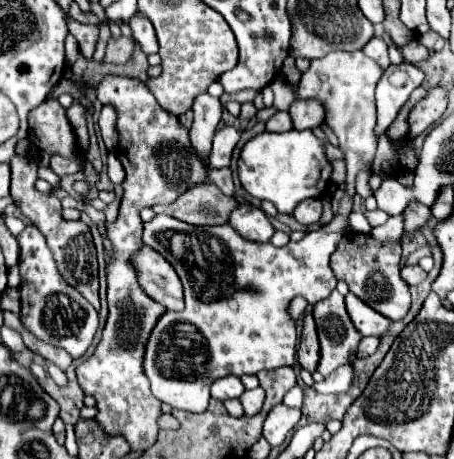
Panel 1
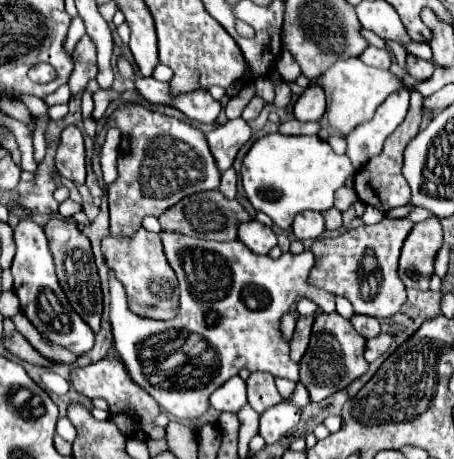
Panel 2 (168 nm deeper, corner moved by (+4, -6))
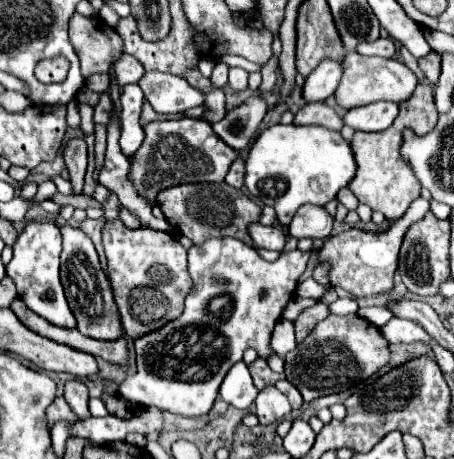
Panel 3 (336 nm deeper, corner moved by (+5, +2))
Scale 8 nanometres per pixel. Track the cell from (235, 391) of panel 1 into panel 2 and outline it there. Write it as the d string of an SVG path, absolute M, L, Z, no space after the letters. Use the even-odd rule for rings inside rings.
M233 376L233 380L227 380L217 392L211 394L211 406L219 412L233 412L237 414L247 404L247 390L245 382L239 376Z

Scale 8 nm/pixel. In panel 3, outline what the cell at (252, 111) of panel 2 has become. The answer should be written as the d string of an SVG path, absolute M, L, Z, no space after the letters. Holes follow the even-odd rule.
M270 58L270 62L266 66L262 66L262 84L258 88L260 94L272 92L274 84L276 84L276 66L278 66L278 60L276 58Z

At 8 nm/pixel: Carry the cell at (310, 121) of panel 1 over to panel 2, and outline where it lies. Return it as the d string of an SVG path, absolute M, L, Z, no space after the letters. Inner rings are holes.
M311 84L305 88L305 92L299 96L299 100L293 106L293 114L301 122L315 122L321 120L325 114L325 92L319 84Z

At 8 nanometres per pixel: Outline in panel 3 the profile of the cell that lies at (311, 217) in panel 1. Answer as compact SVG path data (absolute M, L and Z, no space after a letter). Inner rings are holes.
M304 204L298 208L296 216L292 218L288 232L294 238L328 238L332 234L332 222L334 218L322 208Z

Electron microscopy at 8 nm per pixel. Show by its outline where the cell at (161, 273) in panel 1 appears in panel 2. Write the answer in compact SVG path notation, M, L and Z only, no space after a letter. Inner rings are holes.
M141 228L133 236L111 236L107 234L101 240L101 252L105 264L115 272L115 278L123 284L129 300L129 310L143 318L155 320L173 320L179 312L179 288L177 276L169 262L165 260L165 250L159 234L147 232Z

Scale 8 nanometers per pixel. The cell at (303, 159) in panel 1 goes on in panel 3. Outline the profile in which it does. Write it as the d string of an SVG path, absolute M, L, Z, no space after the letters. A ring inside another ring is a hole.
M272 124L260 132L248 152L244 186L256 200L276 210L282 226L288 226L298 206L328 204L336 198L340 188L350 184L354 172L356 162L352 148L340 132L322 126Z

